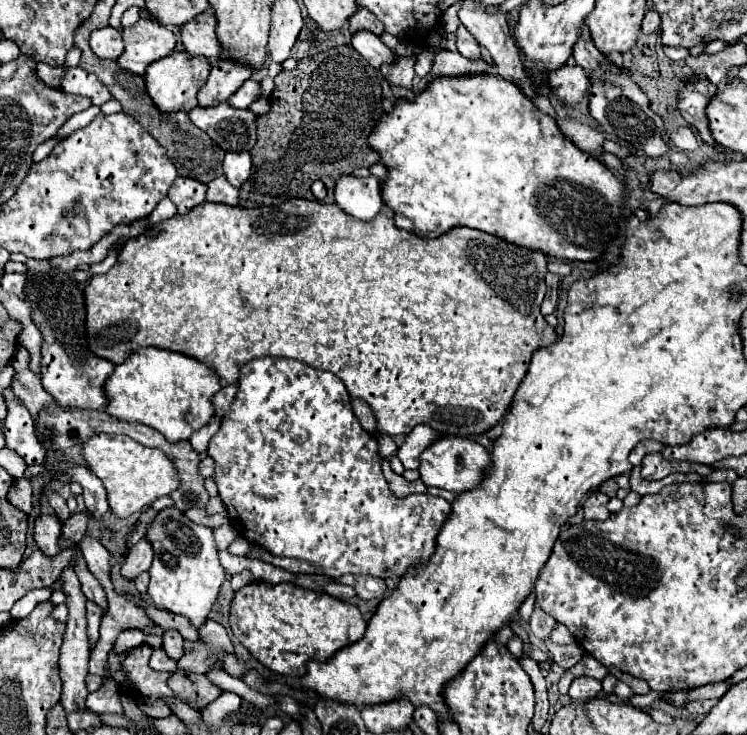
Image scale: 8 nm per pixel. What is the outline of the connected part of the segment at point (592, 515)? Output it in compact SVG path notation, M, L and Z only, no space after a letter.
M602 491L590 493L590 497L584 503L584 517L586 519L608 519L610 511L606 509L606 503L608 503L608 495L604 495Z

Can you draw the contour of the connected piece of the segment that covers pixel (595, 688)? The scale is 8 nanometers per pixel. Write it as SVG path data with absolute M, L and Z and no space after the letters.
M576 677L570 685L568 695L576 701L586 701L592 697L598 697L598 693L602 691L602 683L594 677Z

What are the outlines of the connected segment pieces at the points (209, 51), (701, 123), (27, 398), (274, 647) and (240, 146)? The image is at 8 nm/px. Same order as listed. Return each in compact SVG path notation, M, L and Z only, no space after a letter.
M202 13L194 17L192 21L182 25L182 43L188 53L192 55L204 55L212 63L218 61L222 43L216 37L216 17L214 13Z
M692 75L690 83L678 93L680 103L678 103L678 111L682 113L682 117L694 127L698 129L700 137L704 139L704 143L712 143L714 149L718 149L720 153L724 153L726 149L720 147L710 133L710 125L708 125L708 117L706 117L706 107L708 103L714 99L714 95L718 93L718 87L712 85L710 81L706 81L704 77Z
M18 345L16 357L12 361L12 367L16 369L16 375L12 379L12 391L32 413L32 417L38 417L40 411L54 405L56 401L50 393L46 393L46 389L42 389L40 377L30 371L28 361L30 361L30 353L22 345Z
M258 583L236 591L230 609L230 627L238 641L268 669L282 675L302 677L310 659L326 661L338 649L364 637L366 621L356 605L302 589L294 583Z
M228 103L214 107L198 105L188 113L188 117L224 151L250 151L256 143L256 115L248 109L232 109Z

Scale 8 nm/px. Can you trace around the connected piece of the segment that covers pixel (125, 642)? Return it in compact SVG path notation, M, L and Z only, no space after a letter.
M126 629L124 633L118 635L114 649L116 649L116 653L124 653L124 651L134 649L140 643L144 643L144 639L146 639L146 633L142 629Z

